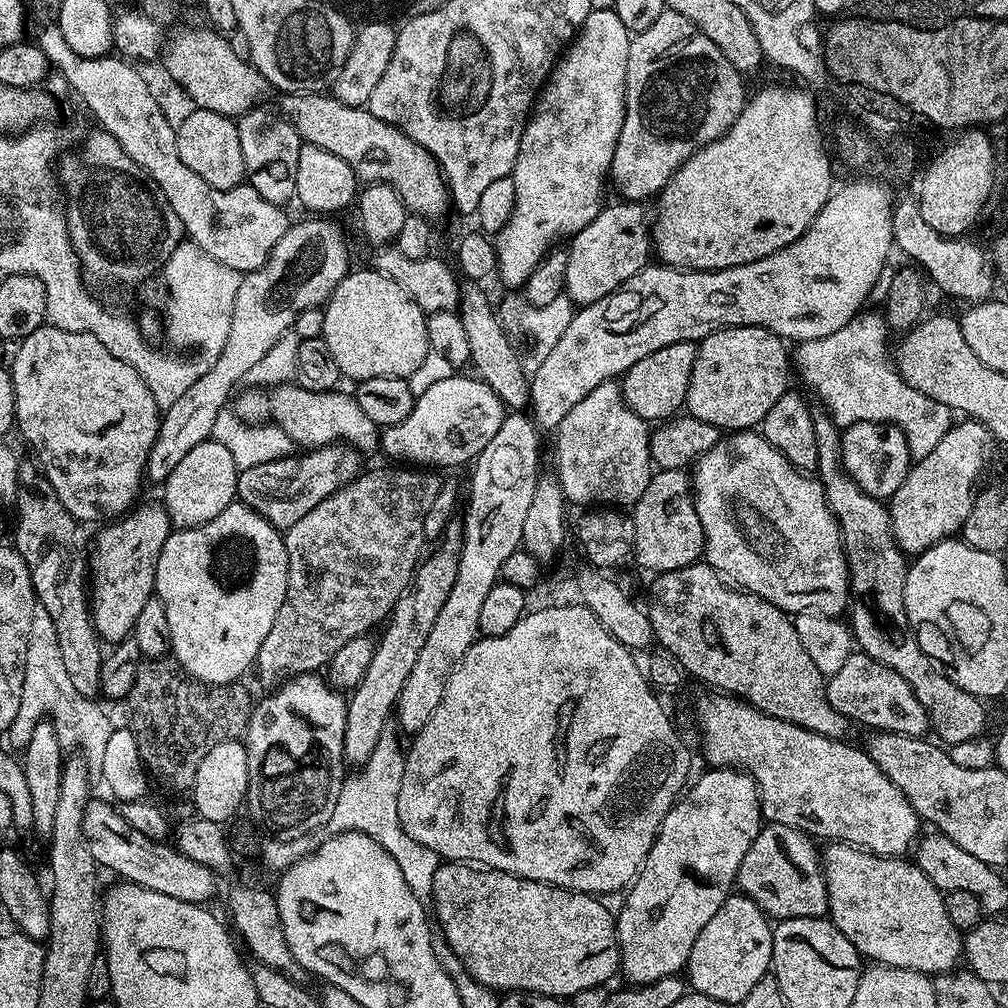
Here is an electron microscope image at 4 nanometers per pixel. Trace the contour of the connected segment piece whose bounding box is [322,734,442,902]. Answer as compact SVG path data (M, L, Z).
M392 734L378 738L378 746L374 746L374 754L370 754L368 761L357 767L353 776L352 773L345 775L341 793L322 832L325 837L340 836L343 832L361 832L374 838L374 842L378 842L378 846L382 846L382 850L398 862L398 870L402 870L406 886L414 890L414 898L428 902L434 890L434 874L438 874L442 858L430 850L430 846L414 842L414 838L402 830L402 822L398 818L398 790L402 790L405 755L402 744L400 748Z

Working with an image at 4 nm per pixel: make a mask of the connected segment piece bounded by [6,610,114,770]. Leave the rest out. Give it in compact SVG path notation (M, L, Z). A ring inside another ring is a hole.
M37 610L34 622L30 622L30 642L26 646L22 702L18 706L18 715L6 733L6 740L13 744L13 749L22 750L30 742L30 734L34 734L34 726L47 718L51 720L61 746L65 750L79 750L89 769L99 770L102 757L106 755L106 742L110 739L114 721L96 703L93 697L80 694L74 688L74 682L70 682L70 674L66 674L66 666L62 662L62 646L58 642L54 622L43 610Z

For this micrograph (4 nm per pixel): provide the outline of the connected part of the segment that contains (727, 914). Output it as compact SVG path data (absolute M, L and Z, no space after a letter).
M729 894L726 902L702 926L702 934L694 941L694 950L690 950L690 958L686 965L686 980L691 991L706 994L706 998L718 998L718 1002L726 1002L729 1006L738 1006L758 986L761 978L769 975L772 966L772 929L769 917L751 898L743 894Z

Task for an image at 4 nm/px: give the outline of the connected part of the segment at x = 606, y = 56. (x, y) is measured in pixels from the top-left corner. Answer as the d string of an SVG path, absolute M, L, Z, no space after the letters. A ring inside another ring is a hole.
M593 8L592 13L582 22L572 38L571 44L564 49L562 59L553 67L552 75L544 81L543 88L540 89L535 105L528 117L528 123L524 126L522 142L518 146L518 158L516 165L512 168L510 185L512 184L512 213L508 216L508 221L504 224L504 229L500 232L500 237L495 237L494 243L496 248L496 269L498 276L501 276L508 284L523 286L530 278L534 266L542 262L542 258L560 239L571 238L576 233L581 232L605 207L604 184L606 188L606 177L612 170L612 158L614 156L614 146L618 140L618 134L624 121L624 87L626 86L626 58L630 50L630 33L626 26L622 26L622 18L618 18L615 8Z

